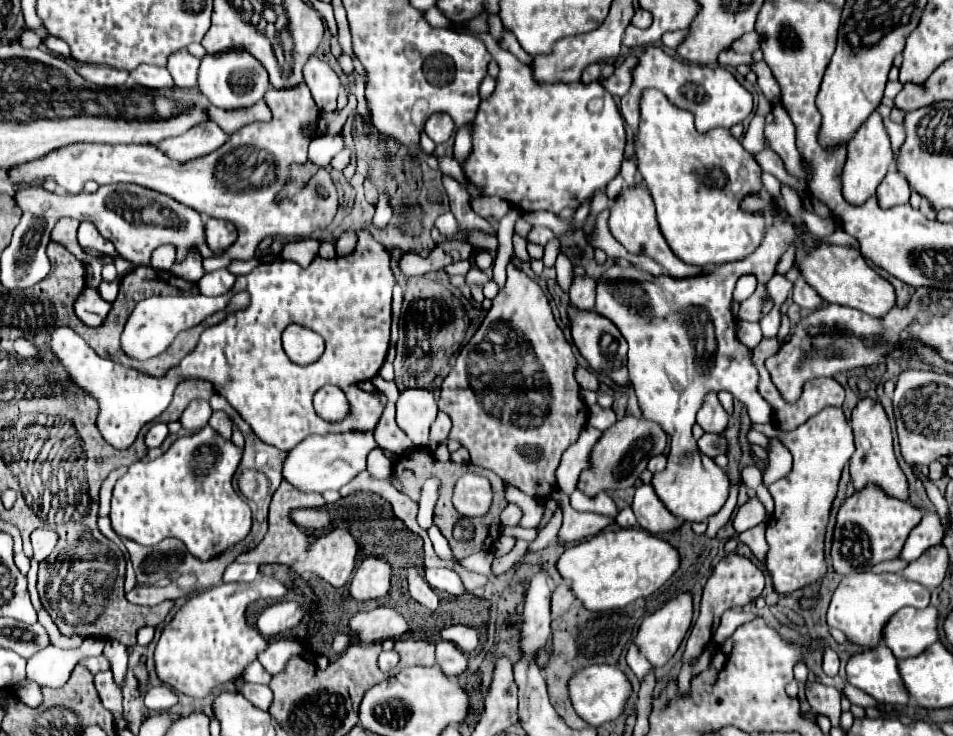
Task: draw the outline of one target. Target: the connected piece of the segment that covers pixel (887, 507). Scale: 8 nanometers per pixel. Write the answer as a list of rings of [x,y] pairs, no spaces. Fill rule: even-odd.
[[[866,485],[860,491],[854,491],[852,497],[844,501],[838,511],[834,543],[832,543],[832,565],[840,575],[852,575],[870,571],[872,565],[888,559],[896,559],[910,531],[918,525],[922,513],[912,507],[908,501],[886,495],[878,485]]]

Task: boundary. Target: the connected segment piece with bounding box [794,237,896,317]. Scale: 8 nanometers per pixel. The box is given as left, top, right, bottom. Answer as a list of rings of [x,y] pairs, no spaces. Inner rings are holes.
[[[800,237],[794,241],[798,245],[796,265],[800,267],[802,277],[818,291],[818,295],[826,303],[838,303],[846,307],[854,307],[870,317],[884,317],[896,305],[896,291],[890,281],[880,277],[862,257],[858,249],[852,247],[836,247],[836,245],[820,245],[816,251],[806,253]]]

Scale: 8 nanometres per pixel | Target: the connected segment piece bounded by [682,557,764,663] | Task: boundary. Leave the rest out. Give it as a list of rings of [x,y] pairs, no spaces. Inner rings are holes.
[[[724,557],[718,561],[718,565],[714,567],[712,575],[708,577],[708,583],[704,587],[704,593],[702,593],[702,601],[700,601],[700,615],[692,627],[692,633],[688,637],[688,643],[686,643],[686,651],[684,651],[684,657],[682,661],[684,663],[694,663],[698,661],[700,653],[704,651],[704,647],[708,645],[708,641],[712,639],[718,623],[720,623],[720,617],[726,609],[734,609],[734,607],[744,607],[746,603],[754,601],[760,597],[764,589],[764,573],[746,557]]]

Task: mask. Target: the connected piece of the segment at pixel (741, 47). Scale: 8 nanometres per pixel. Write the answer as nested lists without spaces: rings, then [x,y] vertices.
[[[744,33],[742,37],[738,37],[738,41],[734,41],[732,49],[736,53],[752,53],[754,49],[758,49],[758,43],[760,43],[760,37],[758,33]]]

